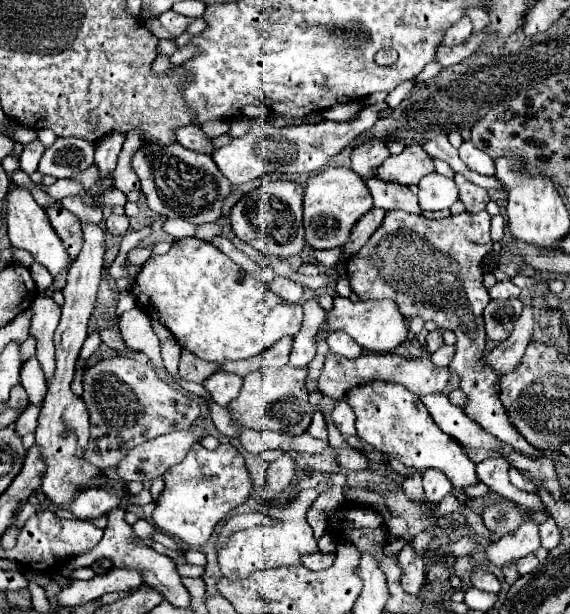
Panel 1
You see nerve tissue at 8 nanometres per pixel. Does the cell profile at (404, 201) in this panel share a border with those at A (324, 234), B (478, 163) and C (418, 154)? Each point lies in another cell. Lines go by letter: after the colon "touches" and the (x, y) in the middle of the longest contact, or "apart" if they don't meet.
A: touches (369, 193)
B: apart
C: touches (392, 181)

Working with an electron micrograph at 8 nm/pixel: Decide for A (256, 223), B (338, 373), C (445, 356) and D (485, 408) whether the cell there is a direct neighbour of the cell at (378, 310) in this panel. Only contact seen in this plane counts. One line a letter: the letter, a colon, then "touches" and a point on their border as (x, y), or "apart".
A: apart
B: touches (380, 352)
C: apart
D: touches (387, 299)

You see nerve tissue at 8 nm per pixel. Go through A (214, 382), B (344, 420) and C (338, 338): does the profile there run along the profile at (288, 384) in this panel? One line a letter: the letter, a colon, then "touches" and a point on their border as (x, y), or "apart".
A: touches (237, 394)
B: apart
C: apart

